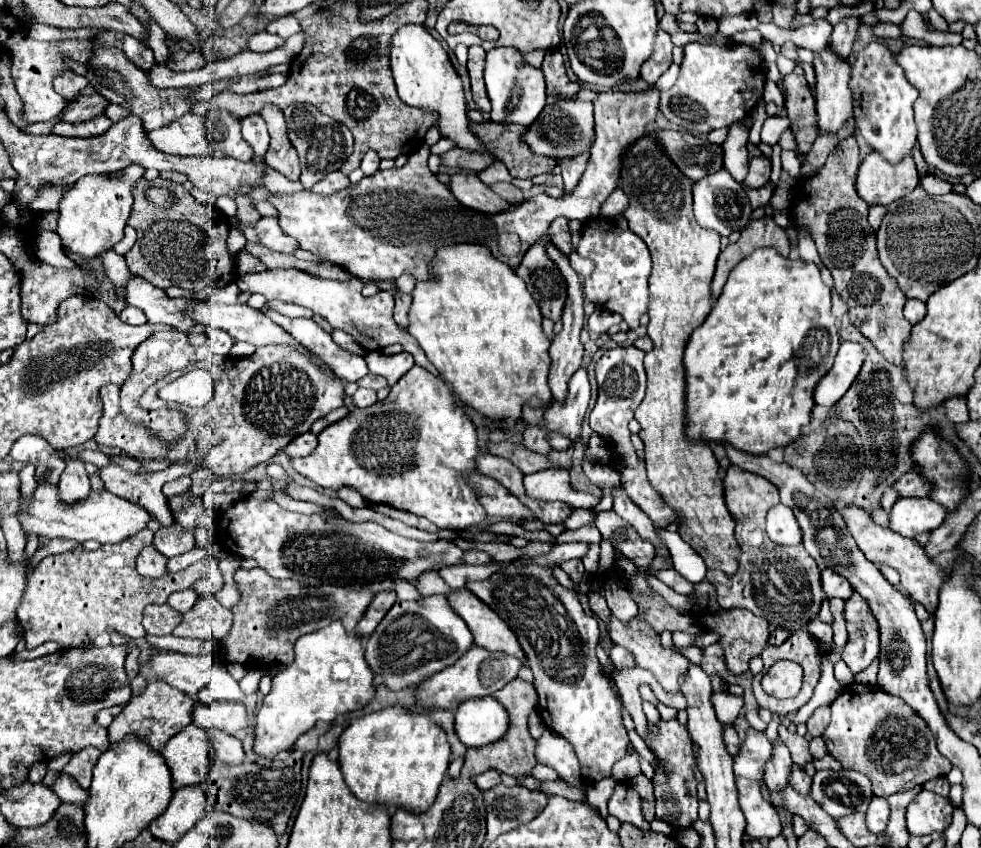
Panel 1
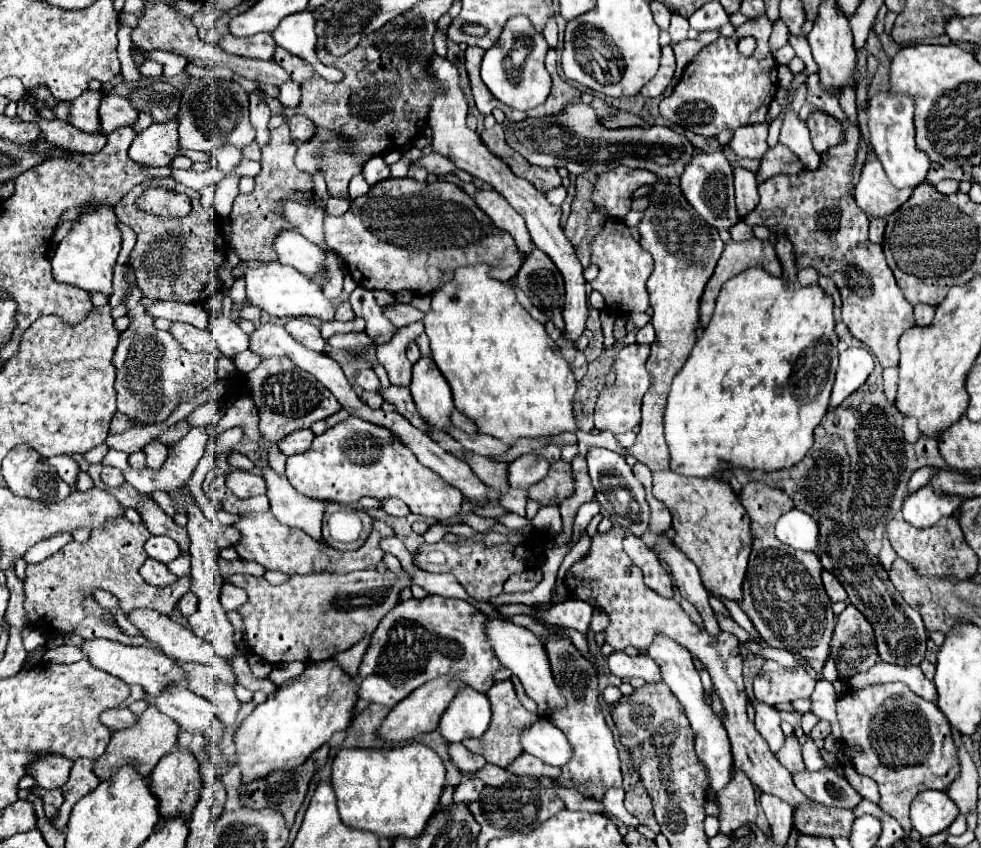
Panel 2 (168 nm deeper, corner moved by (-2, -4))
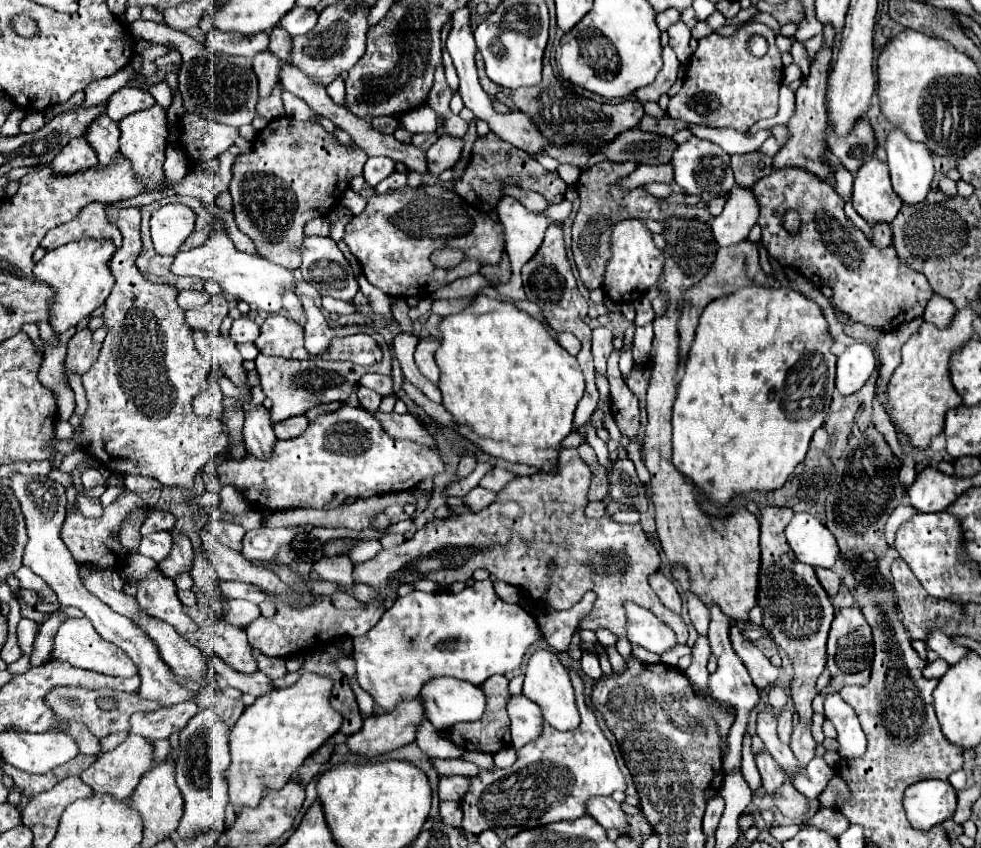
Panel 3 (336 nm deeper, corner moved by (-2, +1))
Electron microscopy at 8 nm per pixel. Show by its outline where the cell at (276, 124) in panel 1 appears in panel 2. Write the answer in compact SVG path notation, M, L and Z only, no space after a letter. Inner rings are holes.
M287 124L271 130L271 138L267 146L261 148L261 172L255 176L255 190L251 194L239 194L233 202L233 210L229 214L231 224L233 224L229 246L235 248L237 256L243 262L249 262L249 260L275 262L277 260L277 254L273 248L275 234L279 234L279 230L295 228L283 218L283 208L279 202L287 200L289 194L293 192L311 192L315 188L313 178L305 176L305 172L295 168L293 164L295 152L297 152L297 146L291 138Z

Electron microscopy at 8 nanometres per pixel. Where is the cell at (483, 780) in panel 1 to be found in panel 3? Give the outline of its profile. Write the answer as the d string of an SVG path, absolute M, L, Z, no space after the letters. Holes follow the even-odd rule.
M441 777L439 781L439 799L449 799L449 801L461 801L465 793L469 791L469 777Z

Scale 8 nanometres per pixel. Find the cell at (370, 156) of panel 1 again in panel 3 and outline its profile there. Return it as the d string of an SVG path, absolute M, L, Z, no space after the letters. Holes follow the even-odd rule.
M369 157L363 169L363 177L371 187L375 187L379 181L389 177L393 171L395 171L395 161L391 161L389 157Z

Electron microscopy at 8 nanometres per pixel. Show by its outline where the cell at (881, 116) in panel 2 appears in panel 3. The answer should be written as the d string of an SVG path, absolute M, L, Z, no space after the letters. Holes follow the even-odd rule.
M893 127L885 139L885 151L895 193L903 203L921 203L933 181L933 159L927 145L911 141L899 127Z

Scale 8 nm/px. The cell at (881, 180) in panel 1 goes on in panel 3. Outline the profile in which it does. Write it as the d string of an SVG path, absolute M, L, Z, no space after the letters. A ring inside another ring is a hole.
M871 159L865 165L861 165L853 183L855 211L869 225L873 225L875 221L891 223L897 217L901 205L903 201L891 187L887 163L879 159Z

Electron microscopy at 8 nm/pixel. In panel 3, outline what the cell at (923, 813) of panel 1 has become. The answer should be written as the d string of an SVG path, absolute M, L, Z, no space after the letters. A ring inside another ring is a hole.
M927 779L911 785L905 791L903 807L909 823L915 829L927 831L953 817L957 805L957 791L949 781Z

